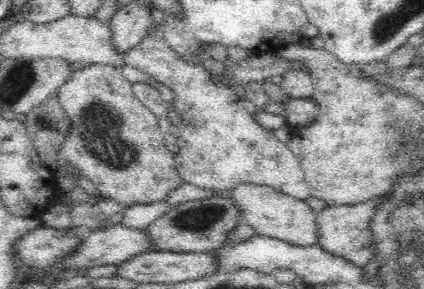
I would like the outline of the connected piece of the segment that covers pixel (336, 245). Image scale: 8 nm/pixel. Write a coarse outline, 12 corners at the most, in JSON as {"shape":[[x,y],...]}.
{"shape":[[376,202],[326,206],[316,244],[365,266],[373,257],[368,222]]}

